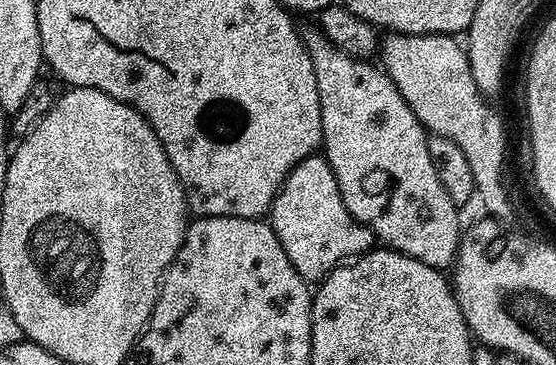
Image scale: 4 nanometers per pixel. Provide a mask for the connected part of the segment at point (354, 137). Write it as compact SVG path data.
M317 26L310 27L307 31L303 30L301 37L312 57L312 69L316 69L316 85L318 86L320 105L322 106L322 147L324 148L324 157L340 185L340 197L344 201L348 213L352 213L354 220L357 223L363 223L372 232L375 240L379 244L385 245L389 250L404 253L416 261L424 261L424 265L432 265L439 269L453 268L454 258L458 255L458 242L462 239L464 227L463 224L458 224L459 204L454 203L452 197L448 197L448 189L444 189L444 185L436 173L436 165L432 165L430 141L426 128L422 126L422 122L416 117L416 113L412 113L408 101L404 101L400 89L391 81L390 76L382 70L381 66L374 64L373 67L373 62L355 59L348 52L332 46L323 31Z

